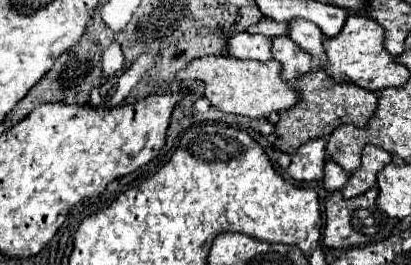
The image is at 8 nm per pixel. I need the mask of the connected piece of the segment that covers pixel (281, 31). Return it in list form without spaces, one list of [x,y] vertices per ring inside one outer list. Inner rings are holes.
[[[259,20],[257,24],[249,26],[247,32],[251,34],[263,34],[263,36],[269,36],[269,38],[275,38],[275,36],[285,36],[285,28],[287,28],[287,22],[275,22],[275,20]]]

